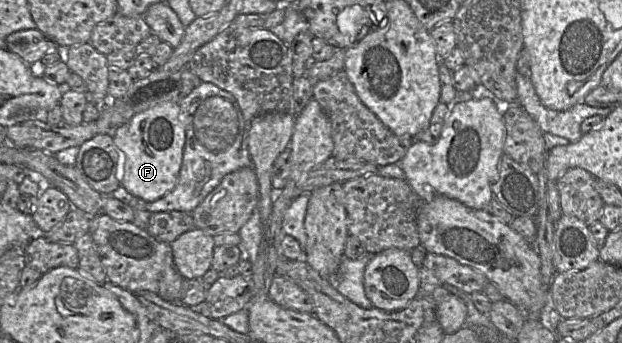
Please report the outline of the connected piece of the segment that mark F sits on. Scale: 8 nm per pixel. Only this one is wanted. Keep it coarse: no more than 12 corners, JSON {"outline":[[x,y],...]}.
{"outline":[[179,104],[135,114],[112,138],[118,180],[153,202],[175,187]]}

